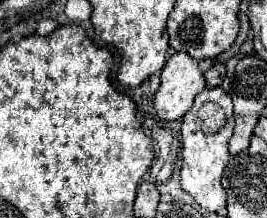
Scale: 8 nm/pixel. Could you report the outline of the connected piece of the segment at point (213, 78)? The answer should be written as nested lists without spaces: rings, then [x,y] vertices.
[[[216,62],[210,70],[204,72],[204,76],[206,76],[206,84],[208,86],[220,86],[222,80],[224,80],[224,76],[226,76],[226,66],[220,64],[220,62]]]

